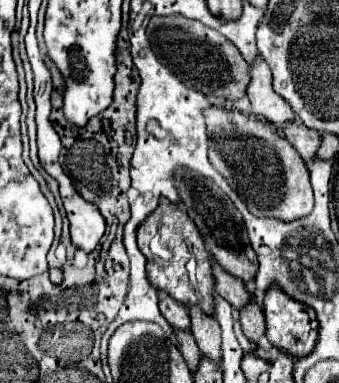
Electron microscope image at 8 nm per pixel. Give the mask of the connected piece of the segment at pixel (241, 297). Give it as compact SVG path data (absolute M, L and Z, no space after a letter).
M209 258L211 260L211 266L213 266L213 278L215 278L215 292L219 294L219 296L223 296L233 308L243 308L247 302L251 302L251 294L247 292L247 288L245 288L245 284L239 280L239 278L235 278L235 276L231 276L227 270L217 270L217 264L213 262L213 258Z

